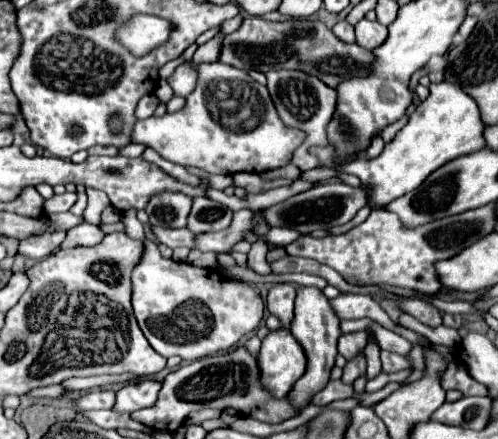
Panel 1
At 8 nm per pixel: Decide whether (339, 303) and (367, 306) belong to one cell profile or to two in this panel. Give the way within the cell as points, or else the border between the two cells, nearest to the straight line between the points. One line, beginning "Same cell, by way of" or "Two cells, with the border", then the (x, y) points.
Same cell, by way of (353, 300)

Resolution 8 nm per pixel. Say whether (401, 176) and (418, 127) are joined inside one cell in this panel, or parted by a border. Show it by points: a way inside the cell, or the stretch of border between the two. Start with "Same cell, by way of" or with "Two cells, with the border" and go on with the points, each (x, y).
Same cell, by way of (406, 160), (410, 141)

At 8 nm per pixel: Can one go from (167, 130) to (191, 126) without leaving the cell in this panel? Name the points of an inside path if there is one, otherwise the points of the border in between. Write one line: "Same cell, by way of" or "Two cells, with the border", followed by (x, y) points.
Same cell, by way of (180, 130)

